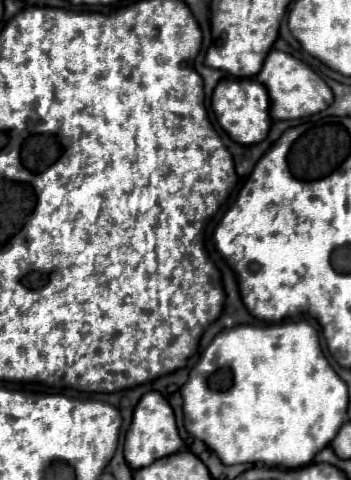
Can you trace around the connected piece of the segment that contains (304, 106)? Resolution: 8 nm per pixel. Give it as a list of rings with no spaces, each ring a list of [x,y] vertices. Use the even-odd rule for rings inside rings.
[[[272,49],[268,53],[262,71],[256,75],[256,81],[262,83],[268,89],[268,95],[272,97],[270,115],[274,121],[310,117],[314,113],[324,111],[334,101],[330,87],[308,65],[304,65],[300,59],[296,59],[284,51],[278,51],[278,49]]]

